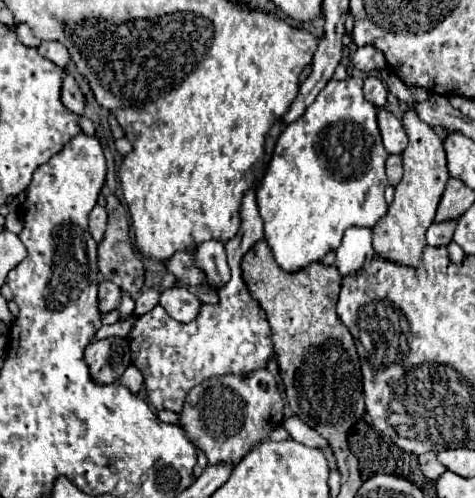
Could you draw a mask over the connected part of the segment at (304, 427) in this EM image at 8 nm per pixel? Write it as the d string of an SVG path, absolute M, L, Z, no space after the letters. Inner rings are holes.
M289 417L283 421L283 427L289 431L291 439L303 443L303 445L309 445L309 447L327 447L327 439L323 439L315 429L311 429L307 423L303 423L299 417Z

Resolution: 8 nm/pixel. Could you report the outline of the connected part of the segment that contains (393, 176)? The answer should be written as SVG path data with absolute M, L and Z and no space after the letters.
M389 155L387 157L387 163L385 163L385 169L387 169L387 177L389 177L389 183L395 187L401 177L403 177L403 163L401 163L401 155Z

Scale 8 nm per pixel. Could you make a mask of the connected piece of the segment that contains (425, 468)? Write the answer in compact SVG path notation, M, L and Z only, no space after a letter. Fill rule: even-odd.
M433 451L423 453L423 455L419 455L417 459L419 459L419 469L421 469L423 475L425 475L427 479L431 479L431 481L435 481L435 479L445 471L445 467L443 467L443 465L439 463L439 459L437 459L437 453L433 453Z

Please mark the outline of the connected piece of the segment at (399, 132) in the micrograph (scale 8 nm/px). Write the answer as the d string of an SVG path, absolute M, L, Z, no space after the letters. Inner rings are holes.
M379 109L377 121L379 121L379 129L383 135L383 143L385 143L387 153L403 153L403 149L407 147L407 135L405 135L401 121L385 109Z

